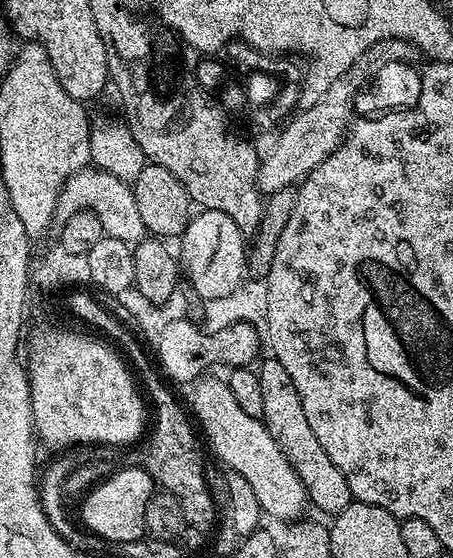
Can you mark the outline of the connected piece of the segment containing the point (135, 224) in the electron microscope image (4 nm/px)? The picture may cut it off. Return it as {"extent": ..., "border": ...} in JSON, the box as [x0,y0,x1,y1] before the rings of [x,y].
{"extent":[53,165,148,245],"border":[[[95,165],[81,167],[79,171],[72,173],[72,177],[68,177],[56,201],[53,226],[61,229],[68,221],[68,217],[76,217],[76,213],[81,211],[96,213],[96,217],[100,217],[103,228],[108,229],[111,239],[133,245],[147,238],[148,232],[143,218],[140,217],[139,206],[136,205],[133,186]]]}

